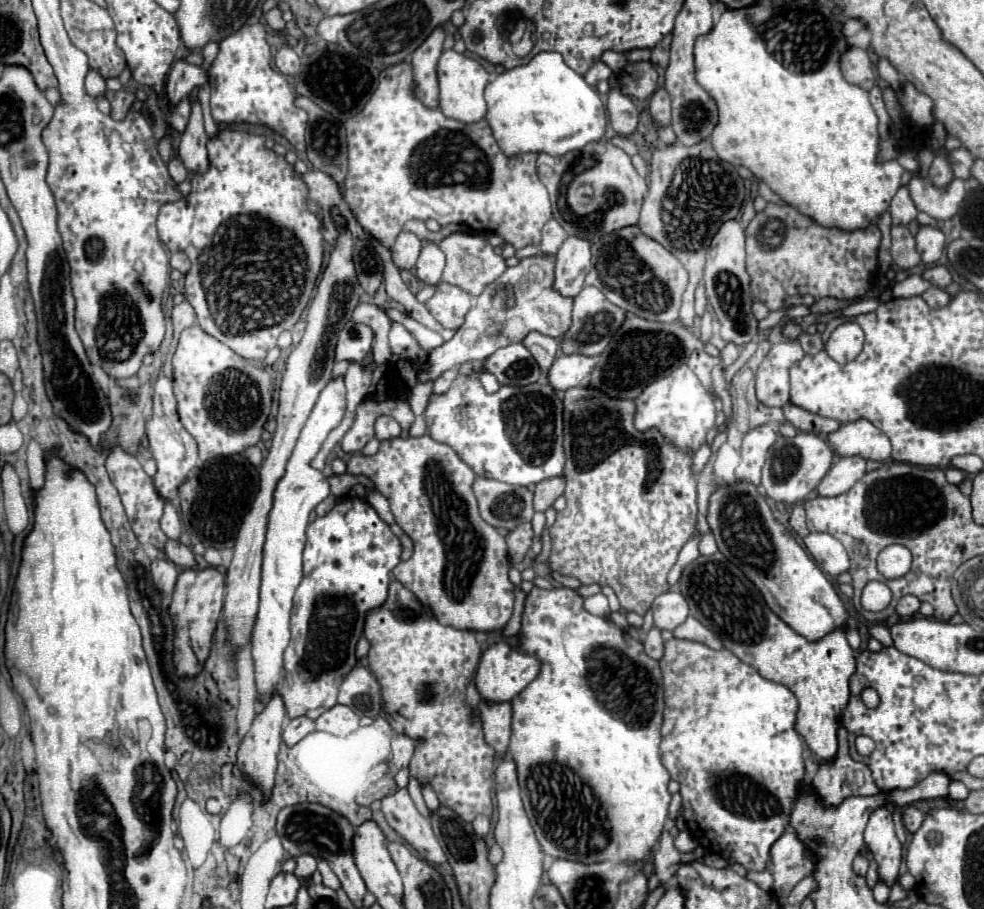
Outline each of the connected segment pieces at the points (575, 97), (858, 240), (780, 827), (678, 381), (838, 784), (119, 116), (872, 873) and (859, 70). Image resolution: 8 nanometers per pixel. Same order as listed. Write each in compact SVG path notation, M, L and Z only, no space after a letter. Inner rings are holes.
M539 52L531 58L531 62L499 74L493 82L487 84L485 100L489 108L485 120L489 122L493 136L505 156L521 156L527 152L563 156L571 150L581 150L589 142L599 142L607 130L607 112L599 98L599 92L589 86L581 74L571 70L557 52Z
M769 202L767 208L749 222L745 236L751 292L753 298L761 300L769 310L779 310L783 300L793 294L811 294L815 300L823 296L855 300L865 296L875 280L877 248L881 242L877 224L857 232L823 228L787 204Z
M673 638L665 642L661 672L665 688L661 760L671 778L681 784L683 814L691 836L729 864L737 862L749 870L761 870L769 862L771 846L789 826L793 804L805 780L803 740L795 730L797 698L783 684L765 680L731 650L711 650L689 640Z
M681 364L669 376L649 384L635 400L635 406L637 412L633 424L639 432L657 428L669 444L673 444L675 448L687 454L695 454L699 446L705 442L707 432L715 426L715 414L717 414L715 404L687 364Z
M839 728L839 752L831 762L823 762L817 770L817 776L811 780L811 790L817 794L821 806L831 808L839 806L849 798L849 788L855 788L855 794L865 794L865 788L877 788L871 772L865 764L855 762L847 752L847 732ZM851 776L855 776L851 784Z
M107 90L107 100L111 102L111 108L113 108L111 116L113 116L115 120L123 120L123 118L125 118L125 114L127 114L129 106L132 106L135 99L136 97L132 92L109 92L109 90Z
M863 848L863 850L861 850L861 854L863 854L863 856L867 857L870 861L869 870L865 876L865 879L869 885L869 888L873 888L879 880L877 864L874 860L872 854L870 852L867 852L867 848Z
M847 46L847 50L841 56L841 72L845 80L851 84L857 84L865 90L869 90L875 82L873 74L873 62L867 54L867 50L857 48L857 46Z

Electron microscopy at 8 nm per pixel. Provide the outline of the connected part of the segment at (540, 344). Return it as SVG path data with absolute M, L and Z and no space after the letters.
M529 332L523 340L525 348L529 348L529 352L533 352L533 358L537 360L539 368L541 368L541 374L547 376L547 370L551 368L555 356L557 356L557 350L559 350L559 344L555 338L551 336L545 336L541 332Z

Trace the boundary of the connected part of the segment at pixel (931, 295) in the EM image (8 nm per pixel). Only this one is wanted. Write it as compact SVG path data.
M935 286L927 288L927 290L921 294L921 298L923 298L931 308L941 308L941 306L945 306L945 304L951 300L951 296L949 296L947 292L943 292L941 288L935 288Z

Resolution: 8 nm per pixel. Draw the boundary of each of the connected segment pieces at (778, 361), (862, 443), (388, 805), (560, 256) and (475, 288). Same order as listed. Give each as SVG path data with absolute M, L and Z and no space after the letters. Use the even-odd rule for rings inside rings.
M797 342L773 344L757 370L757 398L765 406L785 406L789 402L789 368L801 360L805 352Z
M869 420L843 424L837 432L829 434L829 444L839 456L861 456L877 462L885 462L891 456L889 438Z
M397 788L385 796L381 800L381 810L389 826L403 840L407 840L429 864L443 864L447 860L431 830L431 822L417 812L407 788Z
M567 238L555 254L555 282L553 288L565 296L575 298L585 282L591 264L591 244L581 238Z
M453 232L439 242L439 248L443 250L443 254L447 258L443 280L463 288L471 296L479 296L491 282L495 282L507 270L505 258L501 254L497 254L495 248L481 234Z

